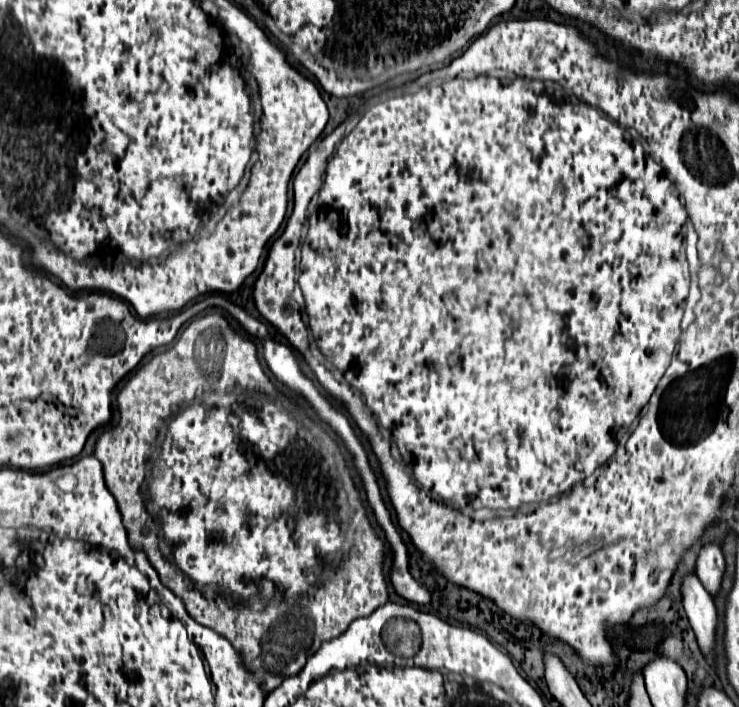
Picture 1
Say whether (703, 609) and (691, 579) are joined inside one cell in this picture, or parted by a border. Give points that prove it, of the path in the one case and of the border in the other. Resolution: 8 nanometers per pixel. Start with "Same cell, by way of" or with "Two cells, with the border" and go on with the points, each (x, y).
Same cell, by way of (701, 602)

